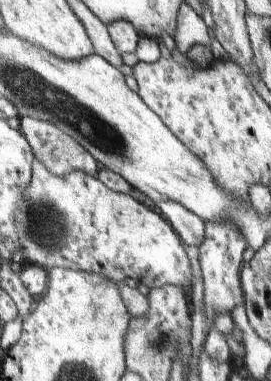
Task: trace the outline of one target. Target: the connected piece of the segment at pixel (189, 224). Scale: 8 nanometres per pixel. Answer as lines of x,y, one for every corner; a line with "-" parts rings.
160,201
156,205
187,247
203,245
206,241
206,225
198,215
184,209
184,205
178,205
176,201

